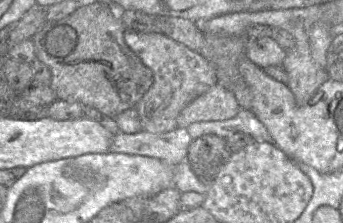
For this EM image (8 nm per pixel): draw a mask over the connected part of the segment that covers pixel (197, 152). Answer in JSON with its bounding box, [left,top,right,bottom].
[185,134,231,187]

